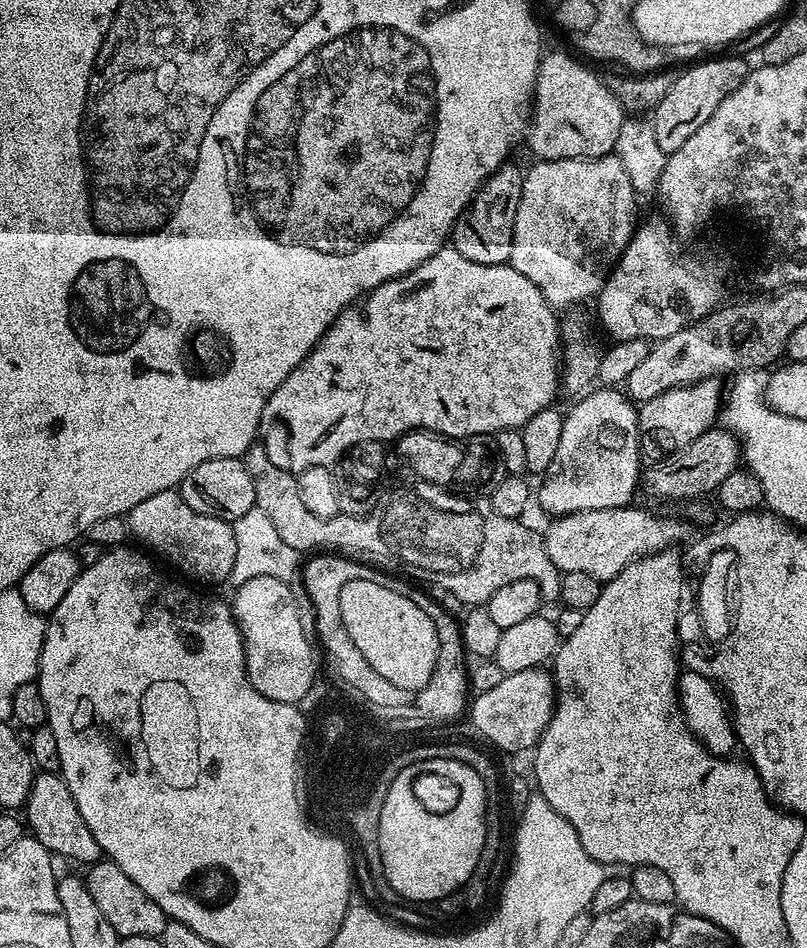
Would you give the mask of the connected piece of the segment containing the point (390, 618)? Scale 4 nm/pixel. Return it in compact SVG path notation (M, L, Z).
M351 580L342 586L338 606L342 610L342 622L346 622L346 634L350 634L362 658L366 658L366 662L370 662L370 666L390 682L390 686L401 688L406 694L424 689L438 662L438 630L432 621L432 613L426 611L421 601L411 600L398 590L390 590L387 583L380 580Z

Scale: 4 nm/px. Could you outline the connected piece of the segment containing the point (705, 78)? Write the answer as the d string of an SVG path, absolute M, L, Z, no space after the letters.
M736 56L707 60L685 67L677 75L674 86L670 86L670 94L666 94L666 98L658 102L655 112L651 113L654 134L658 137L658 146L662 146L664 152L678 150L678 146L682 146L682 142L686 142L686 138L690 138L690 134L694 134L702 122L710 119L718 106L722 106L722 98L726 98L726 94L734 94L734 90L738 90L738 86L742 86L748 77L750 64Z

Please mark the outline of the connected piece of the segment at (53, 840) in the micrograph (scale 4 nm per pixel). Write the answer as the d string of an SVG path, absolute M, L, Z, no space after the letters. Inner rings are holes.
M40 772L33 775L28 803L26 805L26 824L31 835L35 836L53 857L73 860L76 864L91 866L101 859L102 853L94 834L90 834L90 826L86 826L82 814L78 814L78 806L66 786L64 777L59 772Z

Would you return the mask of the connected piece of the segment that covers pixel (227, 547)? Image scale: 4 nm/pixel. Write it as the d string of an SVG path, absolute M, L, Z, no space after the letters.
M179 491L153 494L146 498L146 502L138 502L126 519L129 533L135 539L137 536L145 544L145 549L153 548L158 555L165 556L178 571L189 576L189 581L201 580L204 584L231 581L234 570L234 530L231 523L210 514L198 514L198 510L186 506Z

